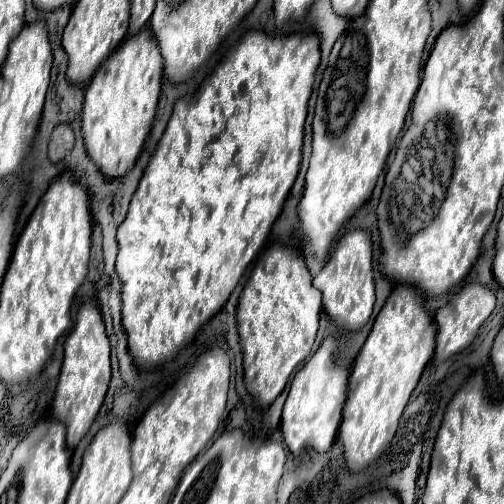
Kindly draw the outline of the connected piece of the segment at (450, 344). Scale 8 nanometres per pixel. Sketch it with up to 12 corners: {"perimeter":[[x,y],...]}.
{"perimeter":[[468,283],[436,311],[442,363],[468,347],[496,307],[480,283]]}

